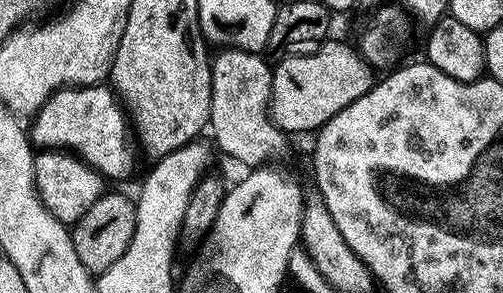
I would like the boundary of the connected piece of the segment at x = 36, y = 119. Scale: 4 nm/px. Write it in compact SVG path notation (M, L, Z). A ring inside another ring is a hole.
M110 86L62 87L39 106L30 123L29 138L36 148L77 155L108 180L123 179L131 171L136 148L129 134L129 116Z

